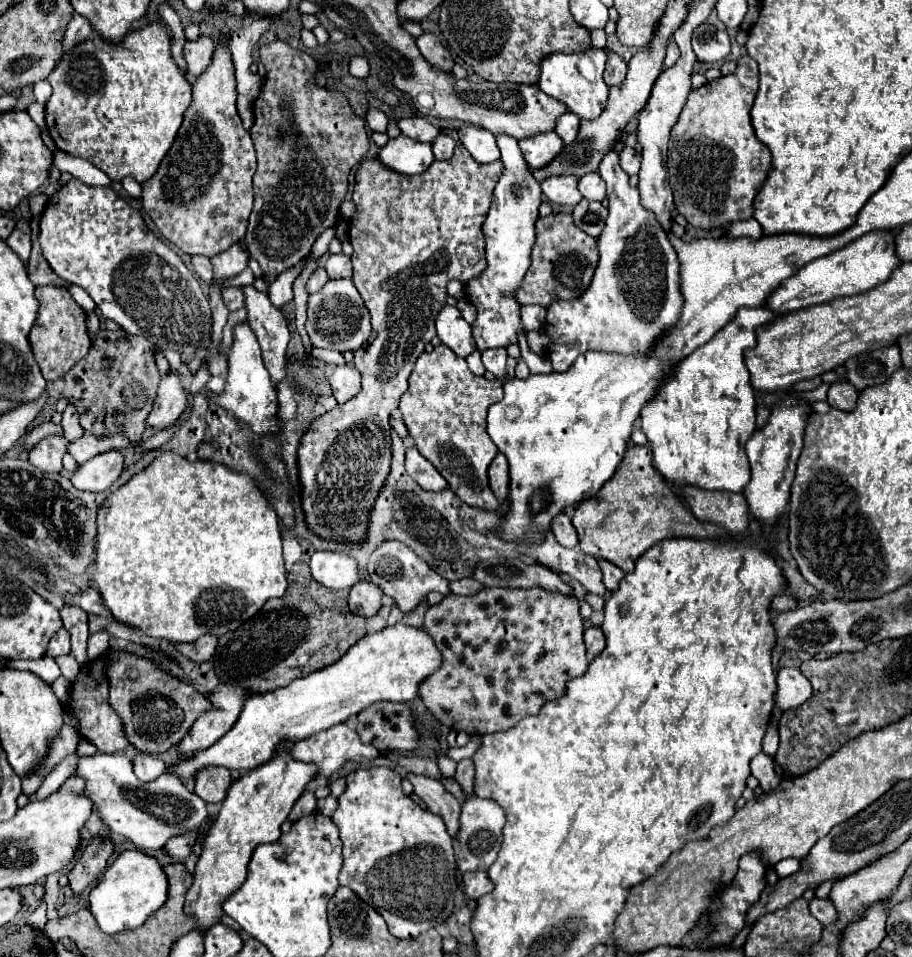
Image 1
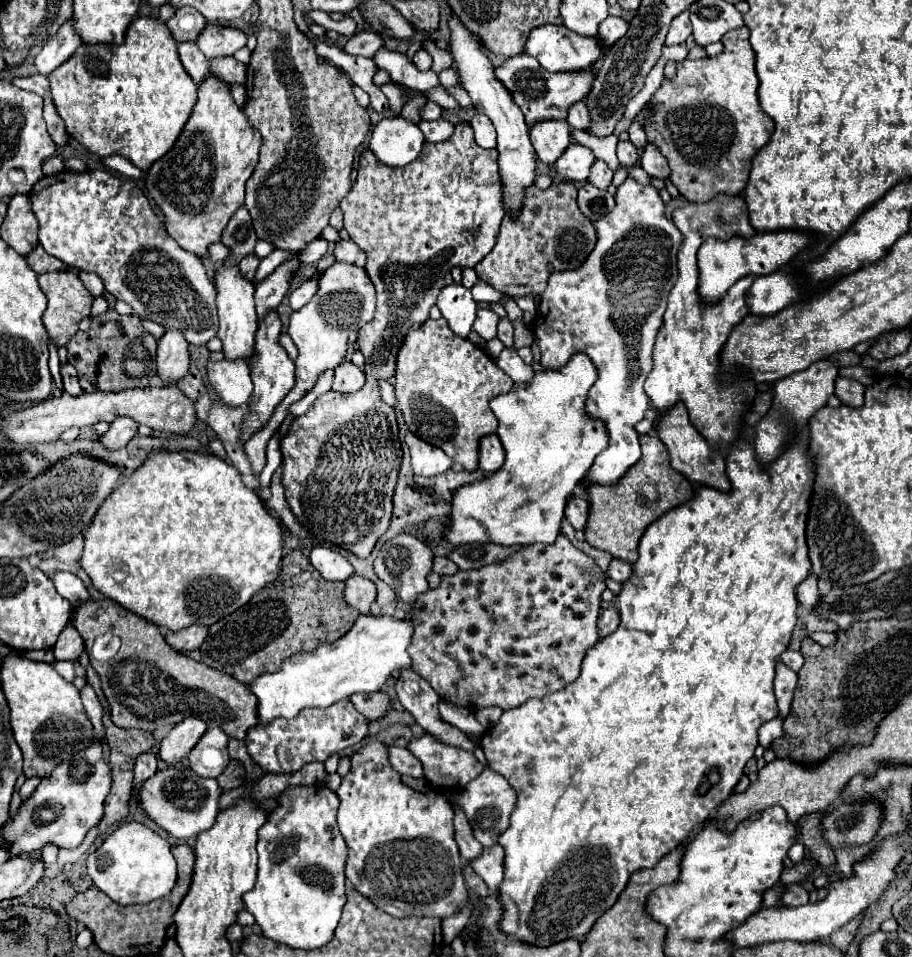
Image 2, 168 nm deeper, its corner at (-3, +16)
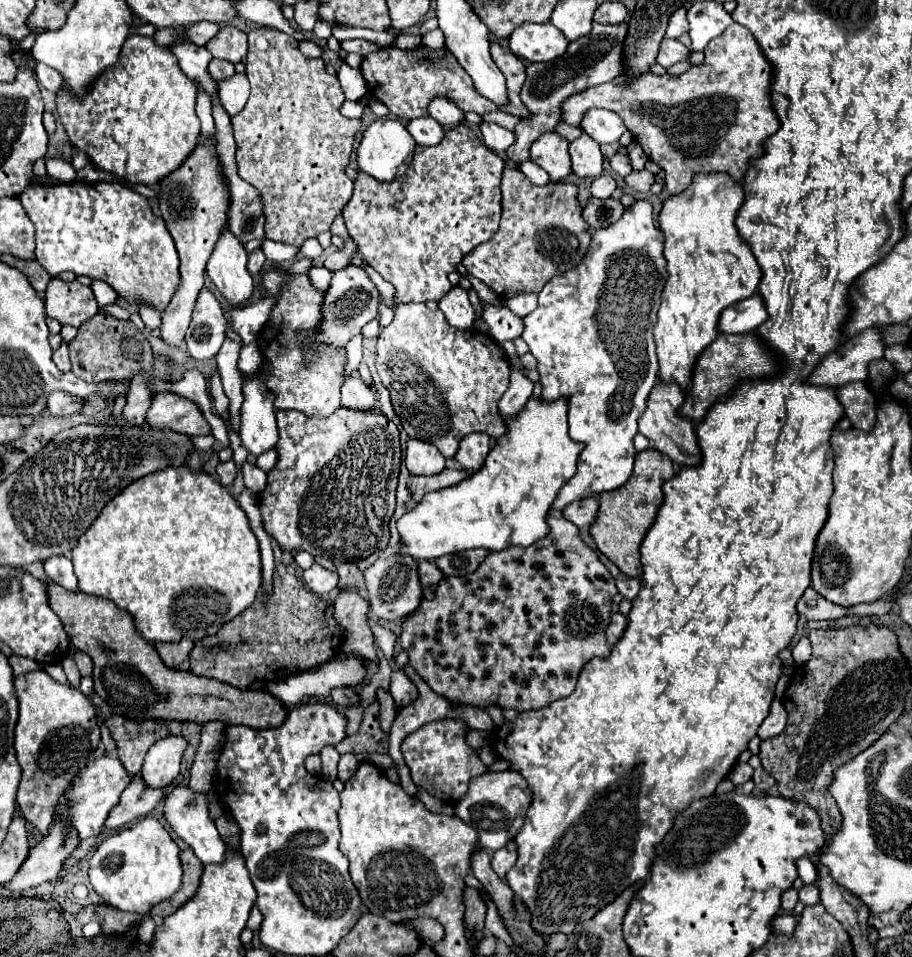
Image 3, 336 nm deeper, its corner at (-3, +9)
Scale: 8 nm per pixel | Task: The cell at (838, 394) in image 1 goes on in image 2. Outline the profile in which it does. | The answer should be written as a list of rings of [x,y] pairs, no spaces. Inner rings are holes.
[[[837,378],[835,380],[835,394],[839,396],[843,404],[859,408],[863,404],[863,392],[865,392],[865,386],[857,382],[855,378]]]

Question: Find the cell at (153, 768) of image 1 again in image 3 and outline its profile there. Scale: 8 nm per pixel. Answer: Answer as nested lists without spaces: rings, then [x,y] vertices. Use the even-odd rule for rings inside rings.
[[[137,775],[121,795],[121,803],[109,813],[105,827],[121,829],[125,823],[133,823],[153,811],[153,807],[161,801],[163,793],[159,789],[149,789],[143,785],[143,779]]]

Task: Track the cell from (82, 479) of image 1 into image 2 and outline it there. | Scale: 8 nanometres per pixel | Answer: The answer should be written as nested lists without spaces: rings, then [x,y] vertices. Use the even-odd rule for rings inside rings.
[[[117,418],[115,422],[111,422],[111,428],[101,436],[101,444],[113,452],[113,450],[121,450],[129,444],[129,440],[137,434],[137,422],[133,422],[131,418]]]

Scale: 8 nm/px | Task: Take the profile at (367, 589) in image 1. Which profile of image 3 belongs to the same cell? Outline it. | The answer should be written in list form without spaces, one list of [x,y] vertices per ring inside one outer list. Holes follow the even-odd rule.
[[[347,591],[337,595],[333,607],[335,607],[335,613],[333,613],[335,621],[343,631],[341,651],[359,655],[363,659],[373,659],[373,662],[378,664],[375,639],[367,625],[367,615],[369,615],[367,601],[361,599],[357,591]]]

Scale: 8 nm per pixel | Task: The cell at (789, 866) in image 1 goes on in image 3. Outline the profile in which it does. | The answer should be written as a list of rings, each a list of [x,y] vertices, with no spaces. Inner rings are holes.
[[[807,857],[799,859],[797,869],[799,869],[799,877],[803,879],[805,885],[811,885],[811,883],[817,881],[817,867],[815,867],[815,863],[811,859],[807,859]]]

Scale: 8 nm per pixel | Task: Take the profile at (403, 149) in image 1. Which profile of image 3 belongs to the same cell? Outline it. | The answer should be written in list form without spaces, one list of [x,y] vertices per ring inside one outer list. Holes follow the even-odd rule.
[[[393,117],[375,119],[363,131],[361,143],[357,147],[357,167],[359,167],[359,171],[371,175],[373,179],[393,181],[393,179],[401,177],[407,171],[407,167],[411,165],[413,149],[415,149],[415,141],[399,119],[393,119]]]

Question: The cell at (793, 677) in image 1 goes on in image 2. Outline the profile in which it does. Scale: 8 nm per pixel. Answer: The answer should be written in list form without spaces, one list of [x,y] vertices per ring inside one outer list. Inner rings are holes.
[[[785,650],[785,652],[781,654],[781,660],[783,660],[791,670],[795,670],[795,672],[799,672],[799,670],[803,668],[803,664],[805,664],[805,658],[801,656],[801,652],[795,652],[795,650]]]

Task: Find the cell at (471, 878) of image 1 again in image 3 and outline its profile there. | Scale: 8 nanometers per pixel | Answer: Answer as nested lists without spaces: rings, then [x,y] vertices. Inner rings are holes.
[[[511,841],[503,849],[495,851],[491,857],[491,867],[499,877],[505,877],[505,873],[515,865],[517,861],[517,843]]]

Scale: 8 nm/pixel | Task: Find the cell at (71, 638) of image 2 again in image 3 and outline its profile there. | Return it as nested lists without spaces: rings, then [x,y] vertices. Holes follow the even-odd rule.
[[[71,649],[69,655],[71,653],[75,653],[75,663],[77,663],[81,675],[83,677],[91,677],[91,673],[93,673],[93,661],[91,661],[91,657],[87,653],[83,653],[83,651],[77,651],[77,649]]]

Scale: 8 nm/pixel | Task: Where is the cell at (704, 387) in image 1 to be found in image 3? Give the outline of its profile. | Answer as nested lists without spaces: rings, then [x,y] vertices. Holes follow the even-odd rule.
[[[697,173],[687,187],[679,195],[671,195],[665,199],[663,209],[657,217],[659,231],[663,233],[663,257],[667,261],[667,281],[661,295],[661,307],[657,311],[657,325],[653,329],[659,357],[659,377],[663,381],[677,381],[685,391],[691,385],[691,371],[695,367],[701,351],[719,335],[717,319],[719,313],[739,303],[741,299],[751,297],[757,291],[761,269],[749,249],[749,245],[739,237],[735,229],[735,213],[745,201],[741,183],[735,183],[729,175],[723,173]]]

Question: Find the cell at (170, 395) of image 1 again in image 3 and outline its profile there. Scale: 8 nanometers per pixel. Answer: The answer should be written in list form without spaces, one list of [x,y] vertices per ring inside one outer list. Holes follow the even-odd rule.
[[[199,137],[199,145],[189,155],[189,159],[167,179],[159,183],[159,209],[161,217],[167,223],[169,233],[175,239],[179,251],[179,273],[181,283],[175,289],[169,305],[161,313],[161,337],[169,345],[181,345],[185,339],[185,331],[191,321],[191,311],[195,307],[195,299],[203,289],[203,275],[207,259],[221,235],[221,229],[227,223],[227,207],[229,207],[229,191],[227,181],[221,173],[221,165],[215,153],[215,143]]]

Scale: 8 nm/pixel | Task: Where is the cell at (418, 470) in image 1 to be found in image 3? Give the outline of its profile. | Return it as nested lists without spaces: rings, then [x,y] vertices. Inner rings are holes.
[[[409,439],[405,463],[411,475],[437,475],[445,469],[445,457],[441,451],[425,441]]]

